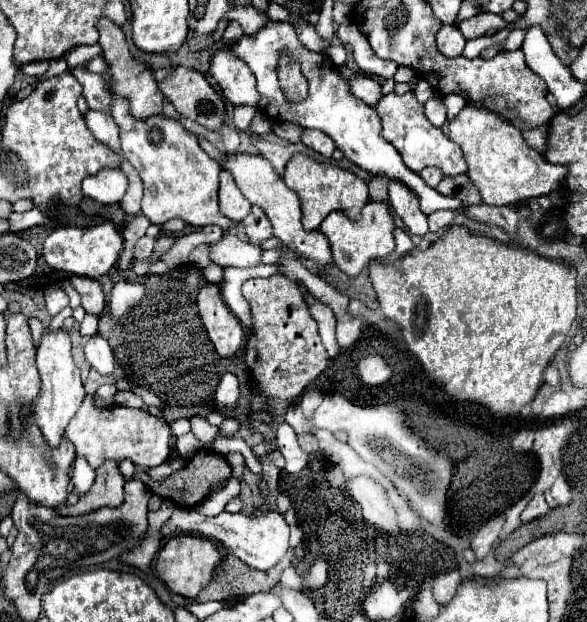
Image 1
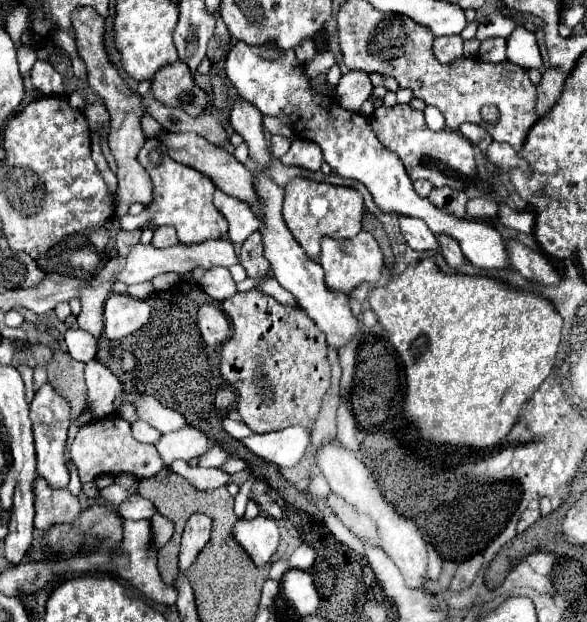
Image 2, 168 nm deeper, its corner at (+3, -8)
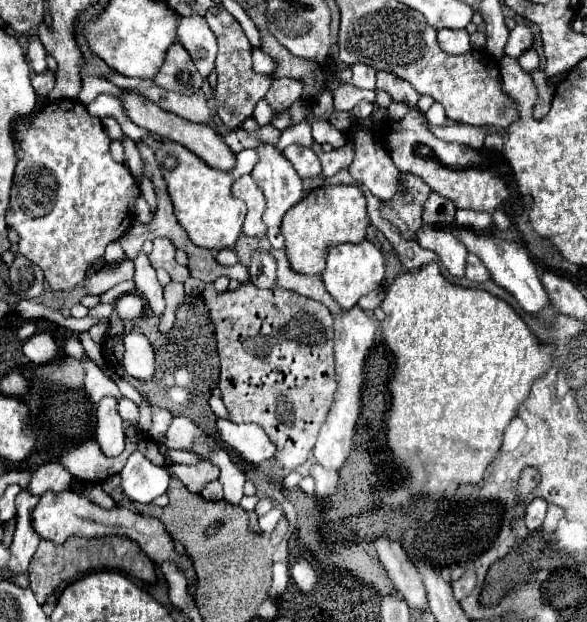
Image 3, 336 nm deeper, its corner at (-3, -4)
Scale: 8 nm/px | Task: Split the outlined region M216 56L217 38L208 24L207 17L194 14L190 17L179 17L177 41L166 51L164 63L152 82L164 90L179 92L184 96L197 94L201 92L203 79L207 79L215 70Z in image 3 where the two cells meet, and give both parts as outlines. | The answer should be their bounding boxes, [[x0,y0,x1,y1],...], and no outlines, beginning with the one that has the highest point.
[[177,14,217,79],[152,41,203,96]]

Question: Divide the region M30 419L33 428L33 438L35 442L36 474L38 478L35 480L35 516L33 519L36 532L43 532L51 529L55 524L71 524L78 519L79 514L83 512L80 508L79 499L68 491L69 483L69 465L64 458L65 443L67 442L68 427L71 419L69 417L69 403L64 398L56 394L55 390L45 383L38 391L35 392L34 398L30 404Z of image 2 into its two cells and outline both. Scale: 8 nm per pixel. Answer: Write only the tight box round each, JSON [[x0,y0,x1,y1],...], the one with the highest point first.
[[30,383,71,488],[35,480,83,532]]

